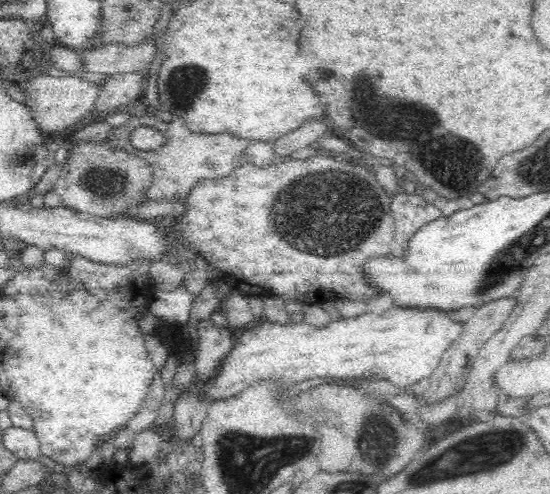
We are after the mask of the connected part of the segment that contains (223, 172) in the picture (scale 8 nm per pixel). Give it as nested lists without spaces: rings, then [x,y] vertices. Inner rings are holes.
[[[132,116],[126,125],[113,128],[106,142],[116,146],[116,148],[122,148],[122,150],[134,156],[140,156],[150,164],[152,167],[152,185],[146,191],[146,199],[148,201],[167,199],[175,204],[178,209],[180,209],[189,191],[198,181],[226,177],[230,175],[233,168],[240,166],[242,153],[251,142],[249,139],[242,139],[242,137],[236,137],[231,133],[198,133],[191,130],[182,118],[170,117],[168,122],[164,123],[164,127],[166,127],[164,129],[166,144],[154,151],[142,151],[130,144],[130,133],[134,133],[142,125],[162,131],[162,118]]]

